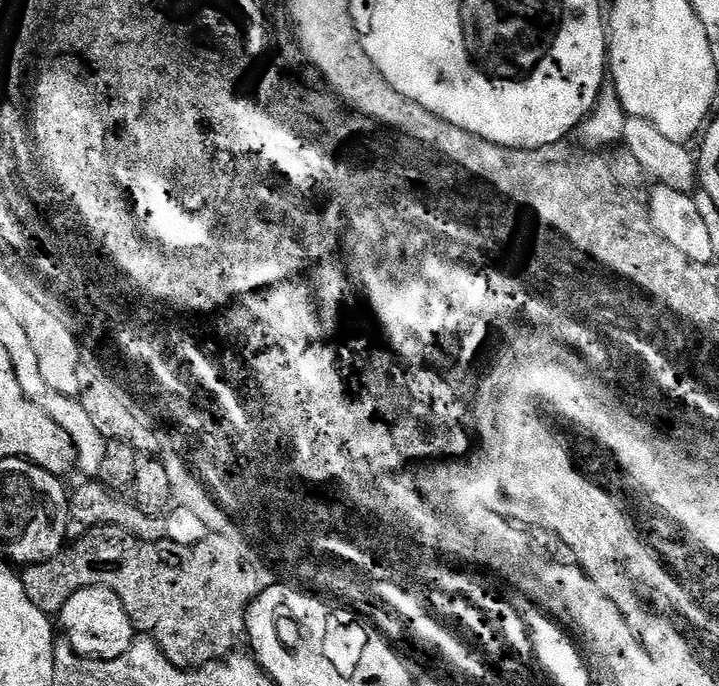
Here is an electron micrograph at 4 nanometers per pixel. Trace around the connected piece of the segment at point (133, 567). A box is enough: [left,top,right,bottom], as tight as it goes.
[19,528,262,670]

